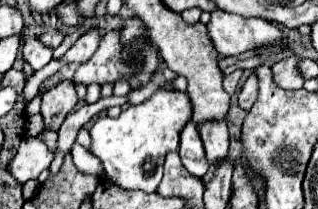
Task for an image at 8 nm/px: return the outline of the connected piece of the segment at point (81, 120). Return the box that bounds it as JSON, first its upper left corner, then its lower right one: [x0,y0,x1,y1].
[50,96,128,172]

